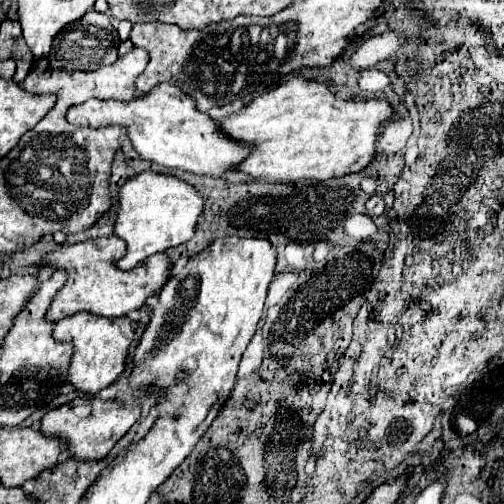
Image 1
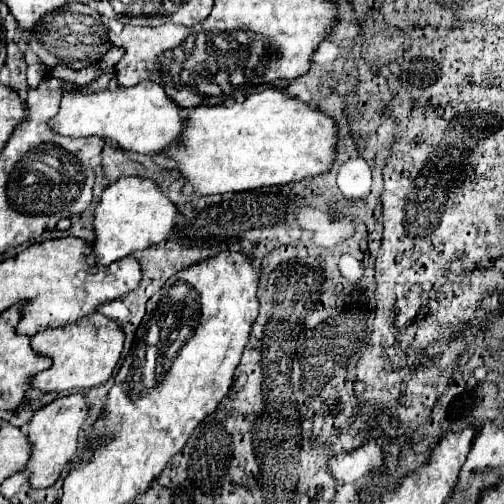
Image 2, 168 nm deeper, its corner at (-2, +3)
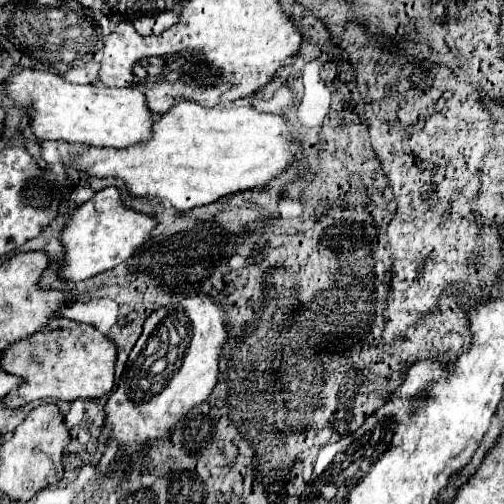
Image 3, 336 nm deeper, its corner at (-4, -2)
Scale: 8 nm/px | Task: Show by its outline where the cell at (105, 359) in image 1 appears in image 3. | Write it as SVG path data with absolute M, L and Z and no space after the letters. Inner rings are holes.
M53 319L43 333L35 333L17 345L11 345L3 353L3 369L7 373L19 375L25 383L13 389L3 401L7 407L21 407L37 399L97 399L113 389L113 371L117 361L115 343L97 331L93 325Z

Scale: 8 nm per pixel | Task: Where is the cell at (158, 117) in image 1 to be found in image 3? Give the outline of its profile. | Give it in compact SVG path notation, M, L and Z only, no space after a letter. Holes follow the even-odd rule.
M25 69L23 73L11 73L7 77L7 93L21 109L33 105L33 133L39 139L125 149L145 143L153 135L155 115L149 111L145 95L137 87L115 89L105 85L75 85L55 73Z

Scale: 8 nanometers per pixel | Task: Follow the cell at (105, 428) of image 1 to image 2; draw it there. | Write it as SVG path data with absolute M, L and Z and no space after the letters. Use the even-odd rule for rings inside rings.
M83 394L61 396L33 412L27 424L27 438L31 444L31 462L27 462L25 468L21 468L21 472L27 472L31 488L49 488L57 482L65 464L73 456L77 456L77 448L79 448L77 434L85 418L87 418L87 404Z

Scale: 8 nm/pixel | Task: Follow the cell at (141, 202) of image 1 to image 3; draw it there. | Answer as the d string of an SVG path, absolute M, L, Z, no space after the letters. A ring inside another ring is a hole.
M105 187L95 193L93 199L85 201L77 207L77 211L69 217L61 241L67 249L65 265L61 267L61 277L71 281L83 281L97 273L109 271L129 259L137 249L141 249L149 239L151 231L157 227L157 217L125 207L123 193L117 187Z

